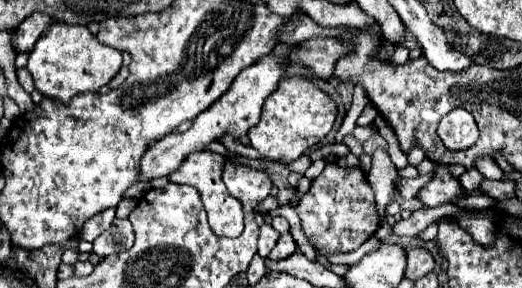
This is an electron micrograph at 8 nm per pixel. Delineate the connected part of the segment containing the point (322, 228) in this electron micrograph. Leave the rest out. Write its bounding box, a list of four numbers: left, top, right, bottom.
[297,163,379,253]

